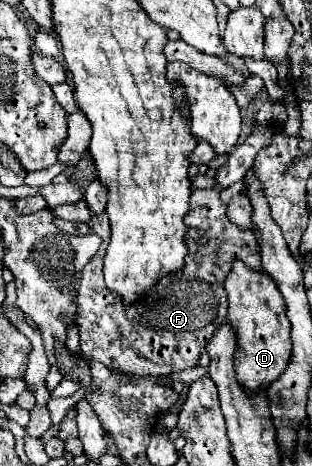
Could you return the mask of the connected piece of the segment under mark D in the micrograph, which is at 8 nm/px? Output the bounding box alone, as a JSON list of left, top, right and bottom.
[225,261,291,395]

